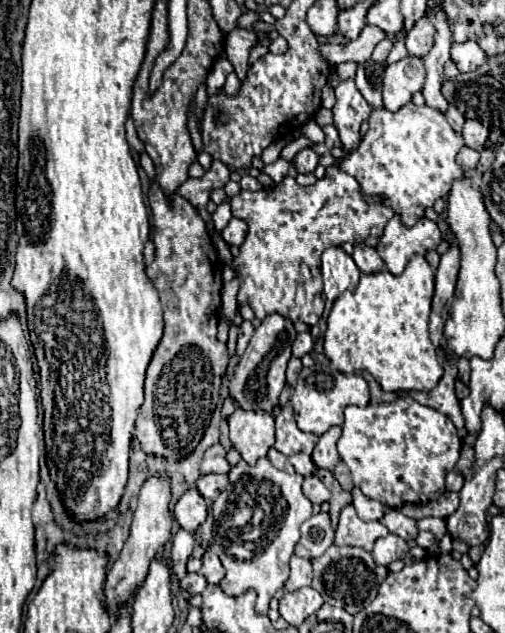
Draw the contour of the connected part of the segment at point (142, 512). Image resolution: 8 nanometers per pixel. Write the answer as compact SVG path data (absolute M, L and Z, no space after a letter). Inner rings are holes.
M152 475L146 479L146 483L140 489L138 505L134 509L134 519L130 527L130 537L124 543L124 549L116 563L110 567L106 575L106 605L110 613L114 613L116 607L130 601L130 597L136 593L138 585L146 579L148 565L152 557L156 557L158 549L164 547L164 543L170 539L170 527L172 527L172 513L168 509L170 505L170 479L166 475Z

